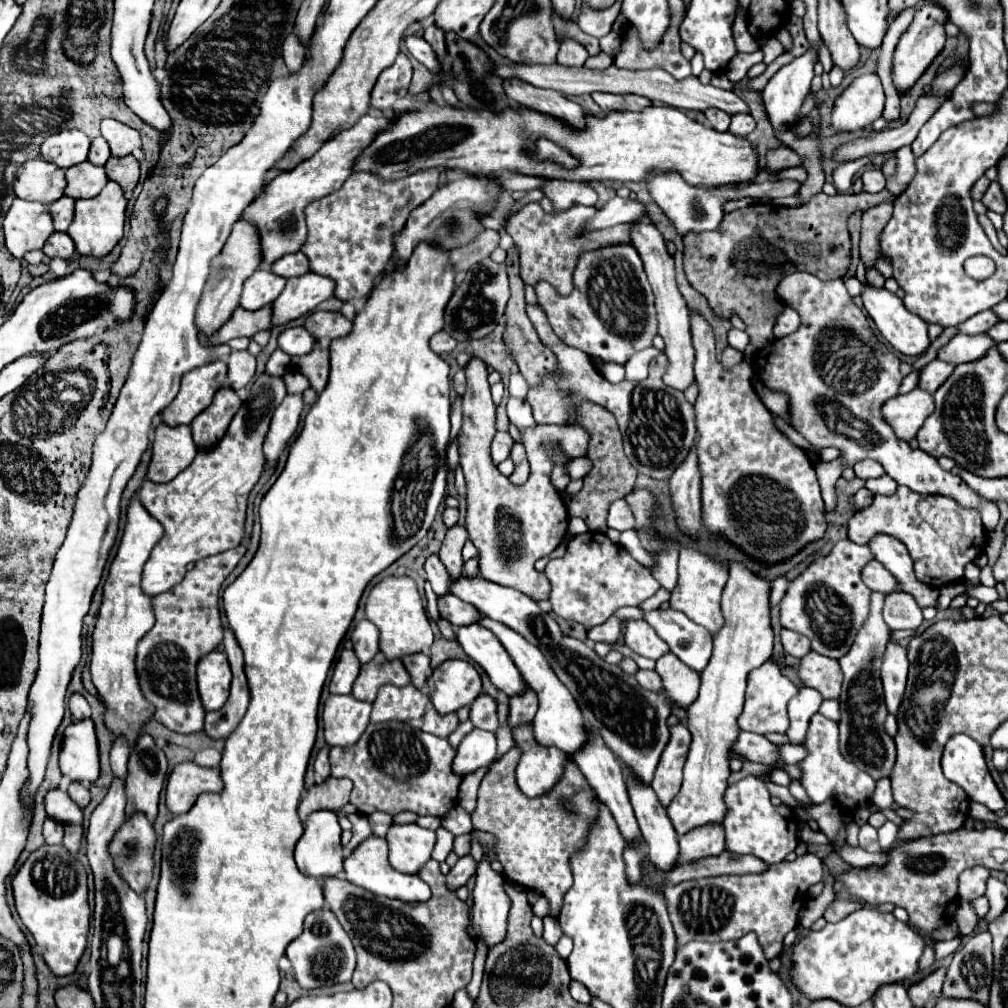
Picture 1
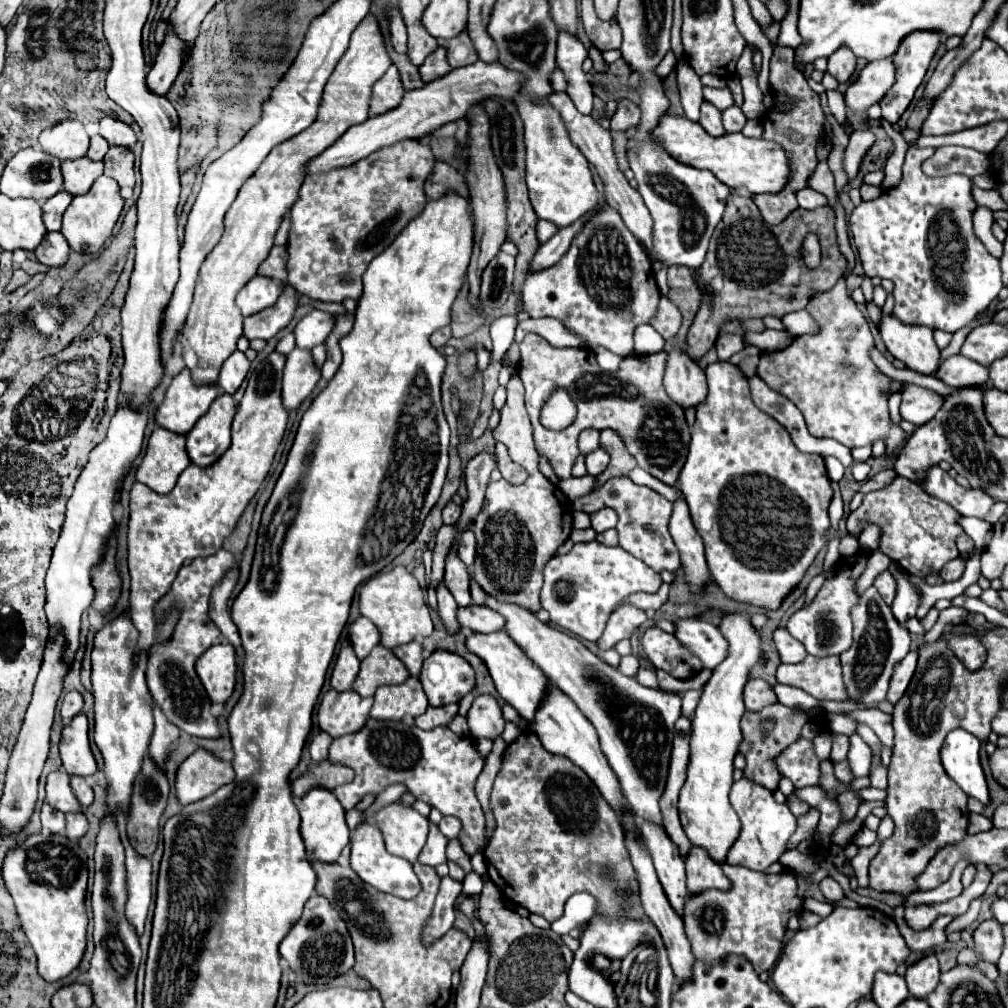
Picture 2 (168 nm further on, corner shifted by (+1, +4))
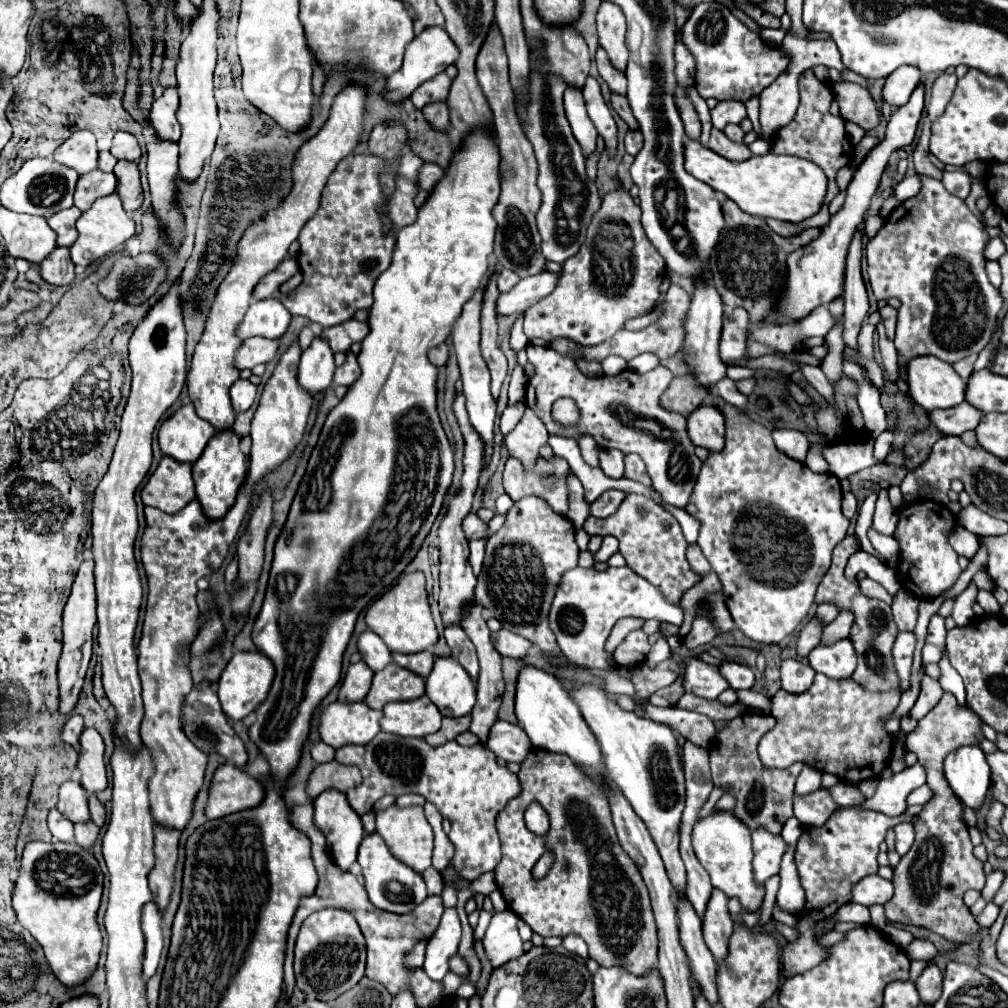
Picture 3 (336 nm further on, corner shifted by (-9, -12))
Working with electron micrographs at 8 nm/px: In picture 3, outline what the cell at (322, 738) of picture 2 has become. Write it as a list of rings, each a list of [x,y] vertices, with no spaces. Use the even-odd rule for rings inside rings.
[[[318,742],[312,746],[312,758],[314,762],[322,764],[322,762],[328,762],[328,760],[334,760],[334,748],[324,744],[324,742]]]

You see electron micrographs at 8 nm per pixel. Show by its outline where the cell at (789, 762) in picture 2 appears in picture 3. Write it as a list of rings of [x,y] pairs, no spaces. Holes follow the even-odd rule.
[[[844,782],[832,786],[830,792],[832,792],[832,798],[836,800],[836,804],[840,804],[840,806],[856,806],[866,800],[864,794],[858,790],[858,786],[850,786]]]

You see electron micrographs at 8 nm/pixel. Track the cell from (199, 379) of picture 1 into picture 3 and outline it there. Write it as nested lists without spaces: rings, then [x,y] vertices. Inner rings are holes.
[[[184,404],[158,430],[162,454],[182,464],[194,464],[214,436],[212,424],[196,416],[192,404]]]

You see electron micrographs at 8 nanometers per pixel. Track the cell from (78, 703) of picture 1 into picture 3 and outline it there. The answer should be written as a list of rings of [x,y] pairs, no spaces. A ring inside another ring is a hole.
[[[74,714],[74,716],[64,724],[64,728],[62,728],[62,742],[66,742],[66,744],[78,748],[78,738],[80,738],[82,730],[84,730],[82,716]]]

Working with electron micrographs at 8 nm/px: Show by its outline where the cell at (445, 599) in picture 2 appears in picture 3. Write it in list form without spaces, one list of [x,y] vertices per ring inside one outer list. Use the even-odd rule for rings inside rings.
[[[452,626],[452,628],[444,630],[444,638],[452,650],[452,656],[466,668],[470,678],[476,682],[478,680],[478,658],[476,658],[476,652],[474,652],[472,642],[468,640],[466,632],[462,628]]]

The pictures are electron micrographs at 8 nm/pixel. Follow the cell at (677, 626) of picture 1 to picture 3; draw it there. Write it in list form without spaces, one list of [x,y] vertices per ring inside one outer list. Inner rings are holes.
[[[724,662],[720,666],[720,672],[722,676],[726,676],[726,680],[730,682],[730,686],[734,690],[748,690],[754,686],[756,678],[754,678],[754,672],[748,668],[748,666],[742,666],[742,664],[732,664],[732,662]]]

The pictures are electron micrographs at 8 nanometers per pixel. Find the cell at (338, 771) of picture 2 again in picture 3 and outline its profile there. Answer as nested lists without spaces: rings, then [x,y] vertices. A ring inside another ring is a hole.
[[[336,760],[328,764],[316,764],[310,774],[306,794],[314,800],[318,794],[322,794],[328,788],[348,792],[348,788],[356,788],[360,780],[362,780],[360,770],[354,766],[344,766],[344,764],[338,764]]]

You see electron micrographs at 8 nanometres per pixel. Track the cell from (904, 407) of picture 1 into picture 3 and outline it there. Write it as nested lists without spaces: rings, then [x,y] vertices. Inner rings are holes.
[[[964,402],[950,410],[930,412],[930,418],[946,436],[960,436],[962,432],[974,430],[980,424],[982,412],[978,408],[974,408],[972,404]]]

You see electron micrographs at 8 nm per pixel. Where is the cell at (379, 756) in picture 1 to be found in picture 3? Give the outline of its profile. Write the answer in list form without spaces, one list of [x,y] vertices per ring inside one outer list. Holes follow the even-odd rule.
[[[388,732],[364,744],[348,744],[336,750],[340,764],[358,766],[362,772],[362,784],[348,792],[348,802],[358,814],[366,814],[376,800],[386,794],[422,794],[428,802],[436,804],[444,818],[452,820],[452,844],[454,856],[450,866],[462,880],[476,880],[484,872],[490,872],[500,862],[500,838],[496,832],[496,816],[504,806],[522,792],[518,776],[506,766],[496,762],[496,756],[484,746],[474,744],[470,748],[460,746],[456,740],[438,748],[426,744],[422,738],[402,738]]]

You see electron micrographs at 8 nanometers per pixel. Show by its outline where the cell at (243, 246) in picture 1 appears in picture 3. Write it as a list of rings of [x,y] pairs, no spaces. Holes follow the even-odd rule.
[[[346,86],[336,96],[332,112],[330,112],[330,120],[296,154],[296,164],[292,170],[292,178],[294,178],[292,192],[284,198],[282,206],[276,208],[276,212],[268,212],[268,216],[254,222],[244,232],[244,238],[238,244],[238,258],[234,260],[234,266],[228,272],[224,284],[220,284],[220,292],[208,316],[204,336],[192,356],[192,366],[190,366],[188,380],[186,380],[188,396],[196,408],[196,414],[204,418],[206,422],[210,422],[216,428],[216,432],[230,430],[236,418],[232,404],[230,404],[230,394],[228,394],[230,386],[240,376],[240,372],[232,368],[232,358],[236,356],[236,348],[240,348],[242,344],[236,336],[236,324],[244,318],[244,312],[248,304],[252,302],[254,284],[258,284],[264,278],[264,274],[272,272],[284,260],[288,246],[298,238],[298,232],[302,230],[302,226],[314,216],[328,176],[332,174],[336,164],[344,156],[352,154],[352,150],[356,148],[362,136],[364,100],[366,100],[366,90],[362,86]]]

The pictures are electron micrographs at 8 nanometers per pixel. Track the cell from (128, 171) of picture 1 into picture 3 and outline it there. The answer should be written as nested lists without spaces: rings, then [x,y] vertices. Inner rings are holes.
[[[118,160],[114,166],[114,176],[118,178],[116,194],[120,196],[124,210],[134,212],[142,206],[142,188],[140,188],[140,172],[134,162]]]

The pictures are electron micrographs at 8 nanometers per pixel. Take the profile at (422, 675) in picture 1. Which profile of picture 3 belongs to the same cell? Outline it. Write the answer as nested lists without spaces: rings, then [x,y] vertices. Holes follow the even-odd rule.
[[[428,650],[416,652],[416,654],[400,654],[400,652],[394,652],[392,658],[394,658],[396,664],[400,664],[402,668],[408,668],[412,672],[416,672],[422,678],[428,678],[428,672],[432,670],[432,664],[434,664],[434,656]]]

